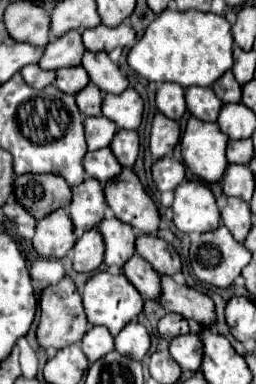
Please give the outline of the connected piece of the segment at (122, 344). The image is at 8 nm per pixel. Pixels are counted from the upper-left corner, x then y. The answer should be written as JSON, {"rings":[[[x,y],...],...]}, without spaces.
{"rings":[[[137,319],[125,325],[123,331],[115,337],[115,349],[125,357],[133,357],[135,361],[141,361],[149,351],[149,347],[151,347],[151,337]]]}

